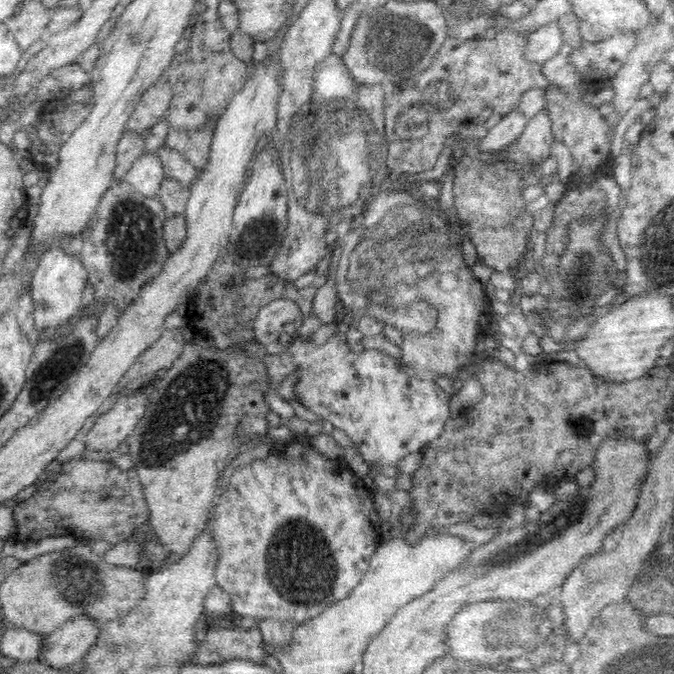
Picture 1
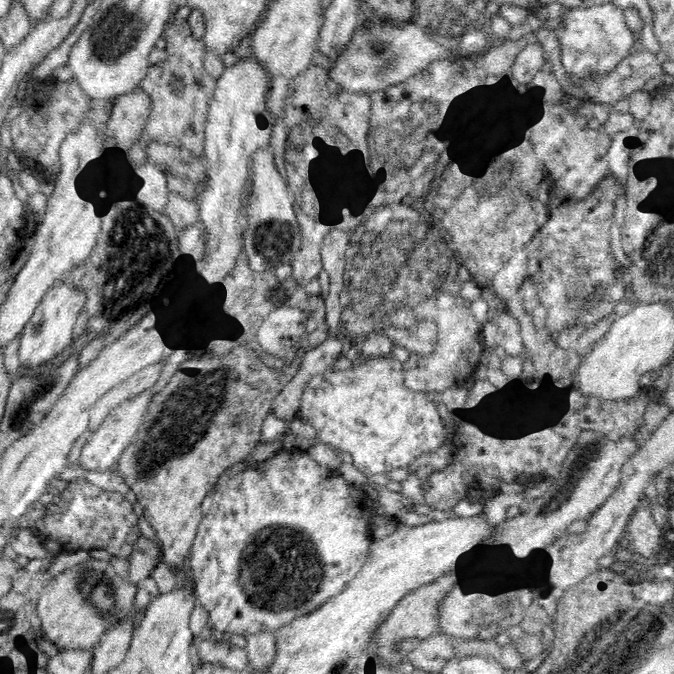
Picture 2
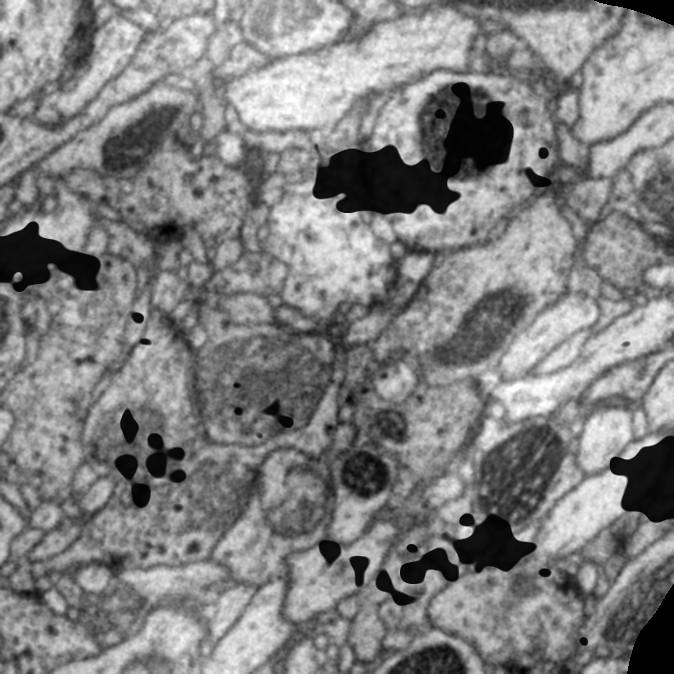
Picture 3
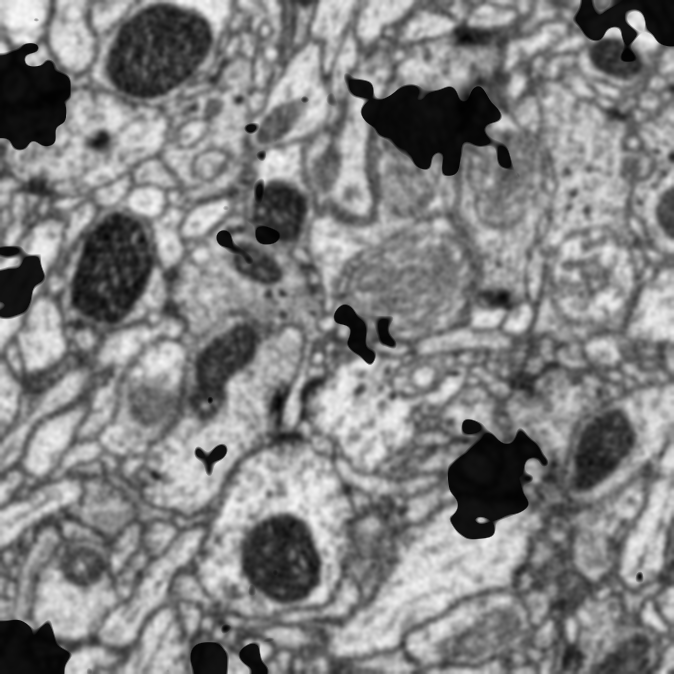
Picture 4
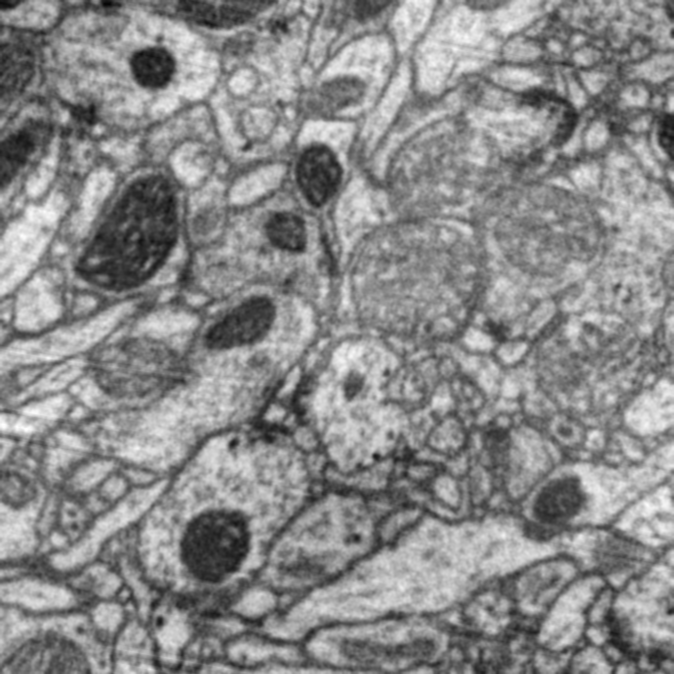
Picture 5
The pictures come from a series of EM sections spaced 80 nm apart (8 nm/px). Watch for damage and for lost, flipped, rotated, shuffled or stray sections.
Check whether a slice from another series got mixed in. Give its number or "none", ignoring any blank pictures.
none

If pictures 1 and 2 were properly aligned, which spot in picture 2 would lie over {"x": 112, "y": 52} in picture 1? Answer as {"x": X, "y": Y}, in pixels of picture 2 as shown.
{"x": 91, "y": 50}

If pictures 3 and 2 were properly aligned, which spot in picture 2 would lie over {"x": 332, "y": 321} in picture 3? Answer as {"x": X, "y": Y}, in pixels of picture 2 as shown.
{"x": 353, "y": 357}

